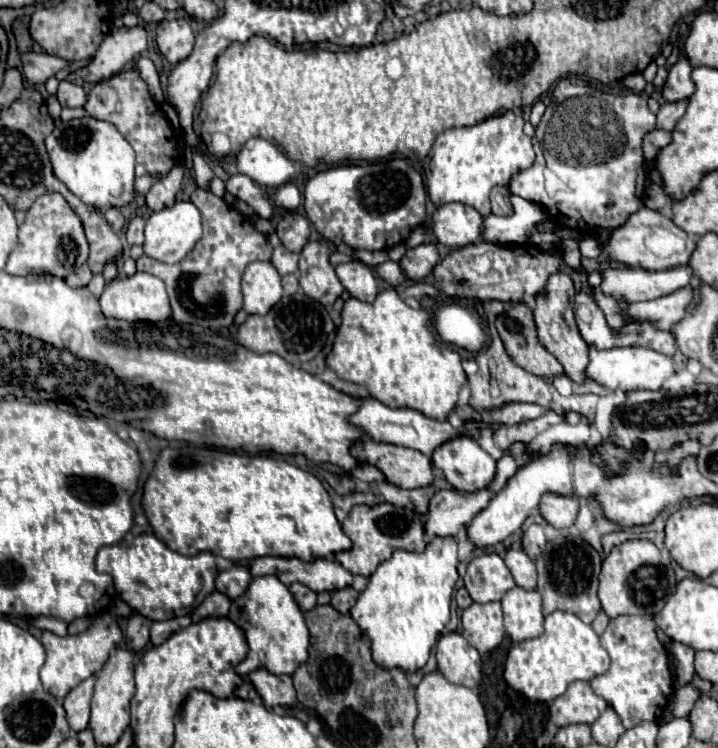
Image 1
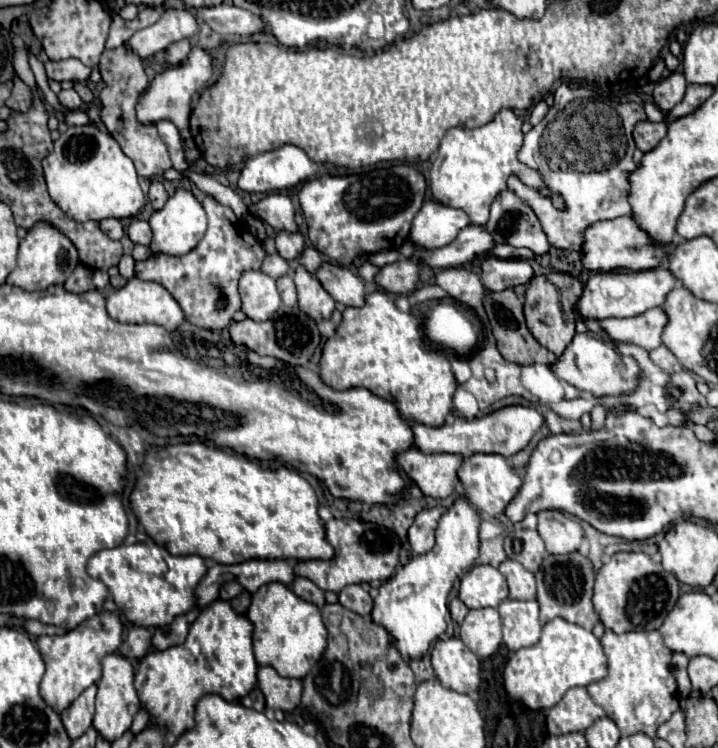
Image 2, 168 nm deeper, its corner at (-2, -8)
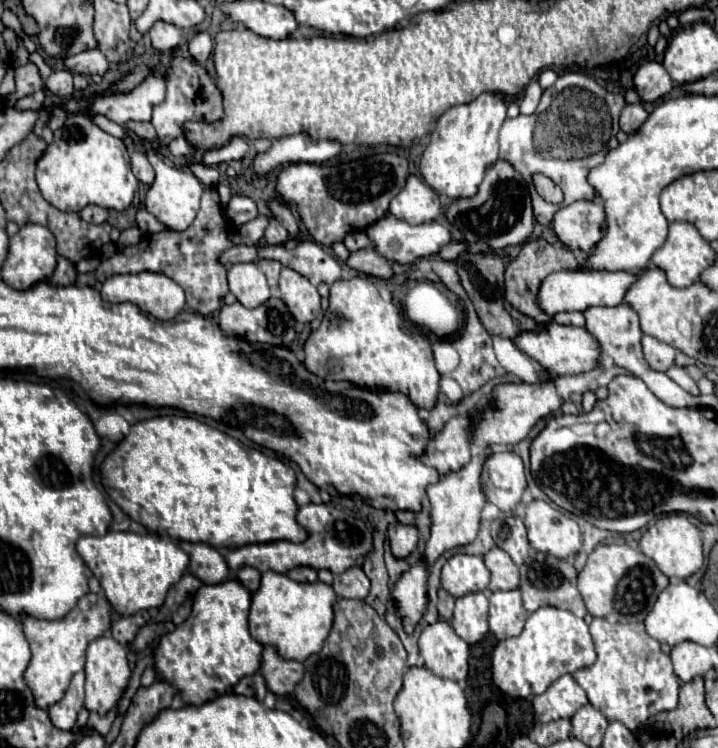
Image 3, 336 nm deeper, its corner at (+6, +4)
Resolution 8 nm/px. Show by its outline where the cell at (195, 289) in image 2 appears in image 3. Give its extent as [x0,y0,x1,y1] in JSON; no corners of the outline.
[96,188,234,316]

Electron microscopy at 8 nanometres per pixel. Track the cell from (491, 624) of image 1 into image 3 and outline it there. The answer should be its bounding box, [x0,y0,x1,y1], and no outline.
[450,592,488,644]

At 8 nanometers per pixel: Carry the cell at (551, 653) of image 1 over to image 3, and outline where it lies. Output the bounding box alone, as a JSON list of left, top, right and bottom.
[492,606,596,698]

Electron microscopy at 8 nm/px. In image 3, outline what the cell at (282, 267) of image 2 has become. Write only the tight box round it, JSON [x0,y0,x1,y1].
[218,244,256,268]

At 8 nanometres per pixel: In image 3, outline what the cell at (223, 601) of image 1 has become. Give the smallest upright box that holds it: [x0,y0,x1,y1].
[236,568,260,592]

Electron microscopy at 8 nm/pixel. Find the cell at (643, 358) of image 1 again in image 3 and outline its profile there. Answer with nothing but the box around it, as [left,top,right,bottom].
[512,322,600,378]

